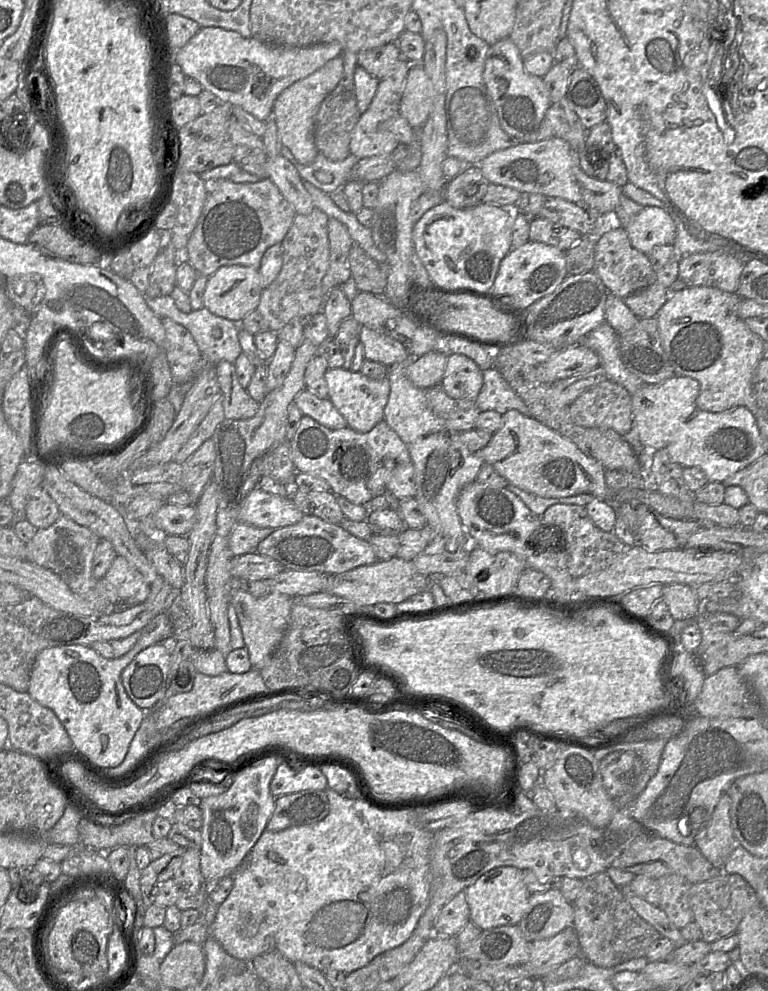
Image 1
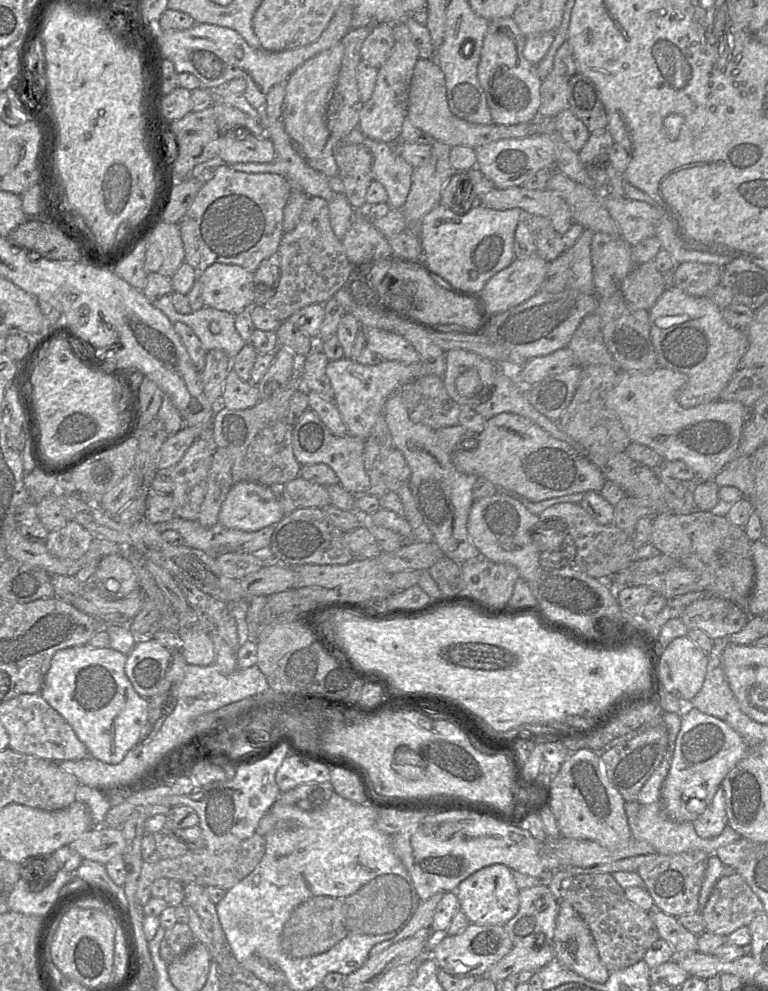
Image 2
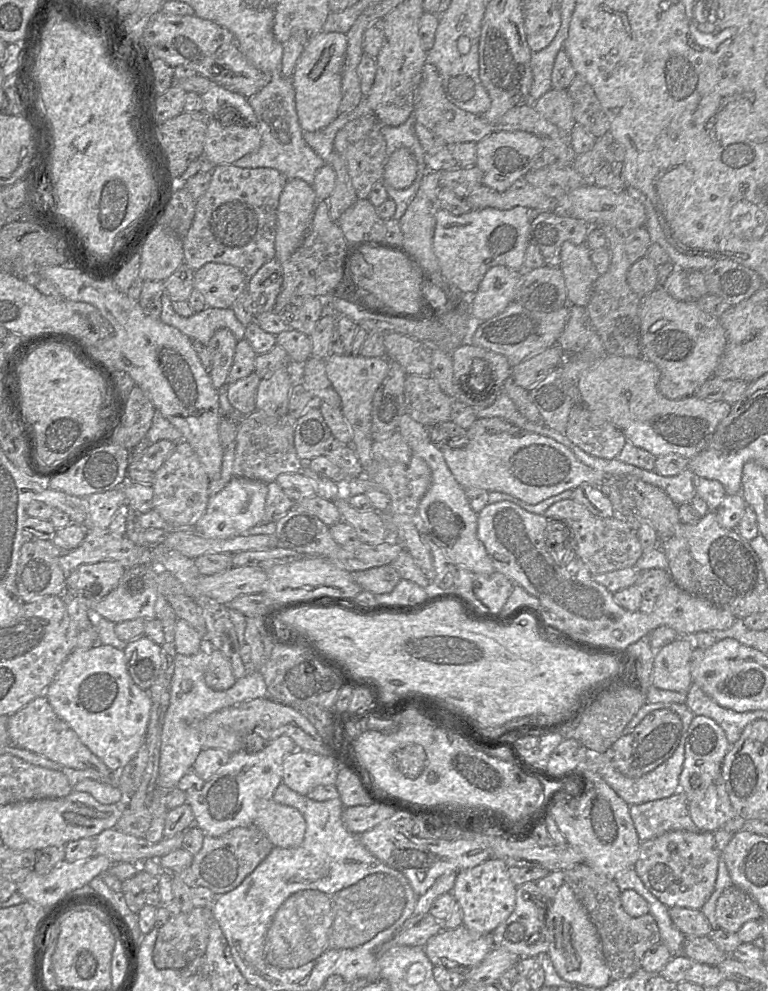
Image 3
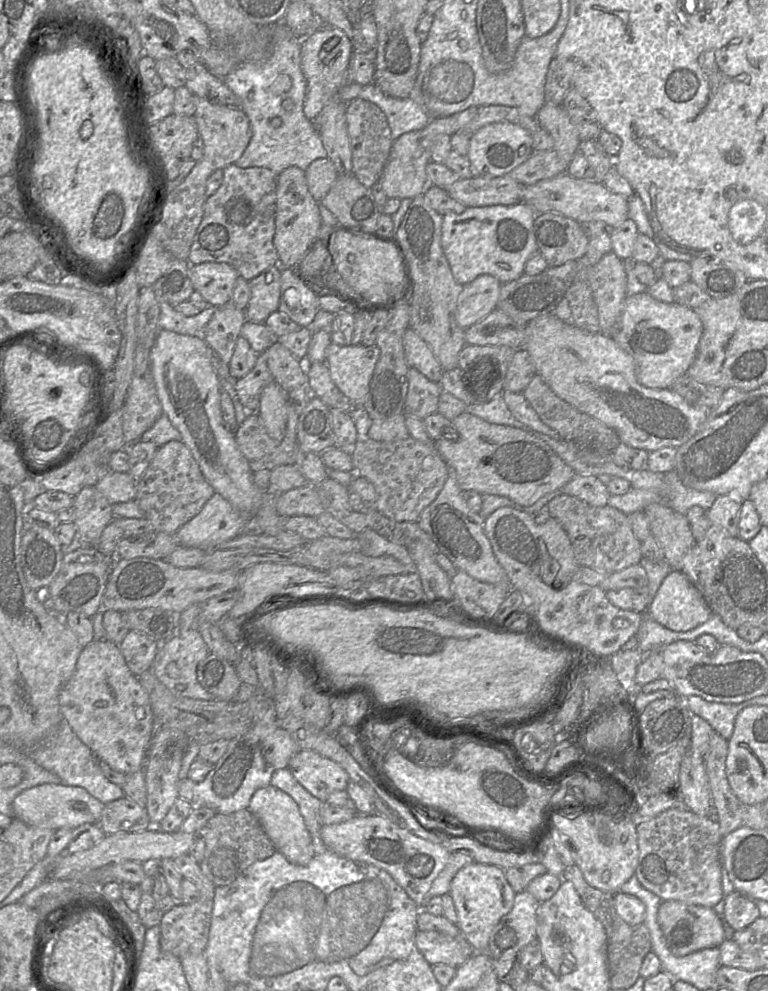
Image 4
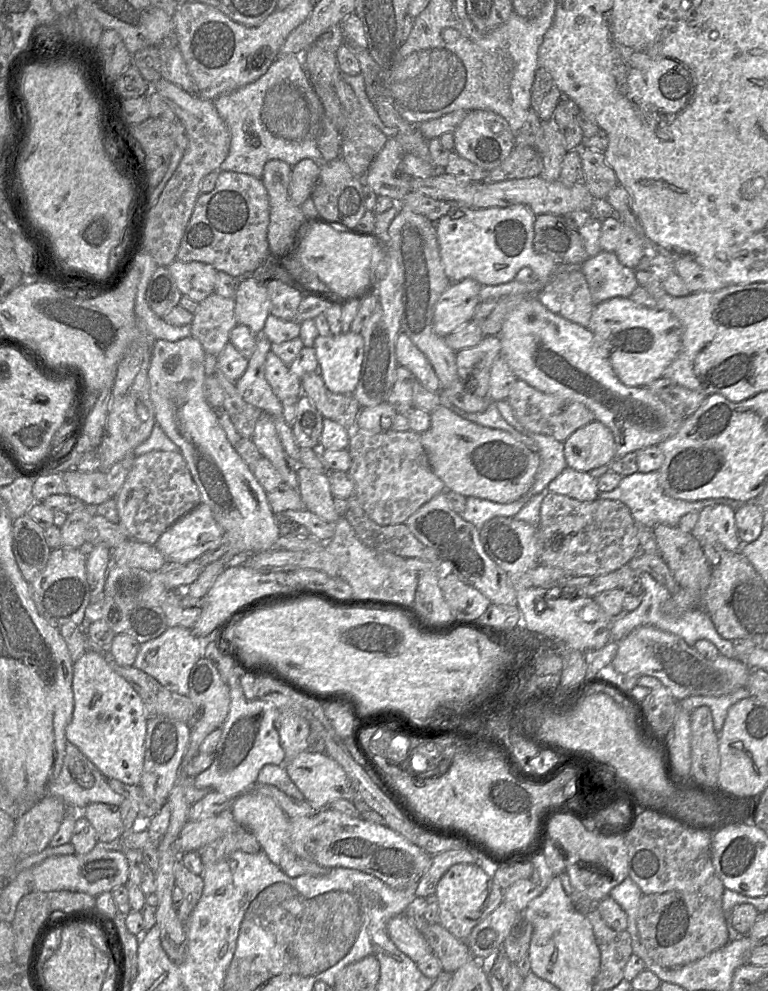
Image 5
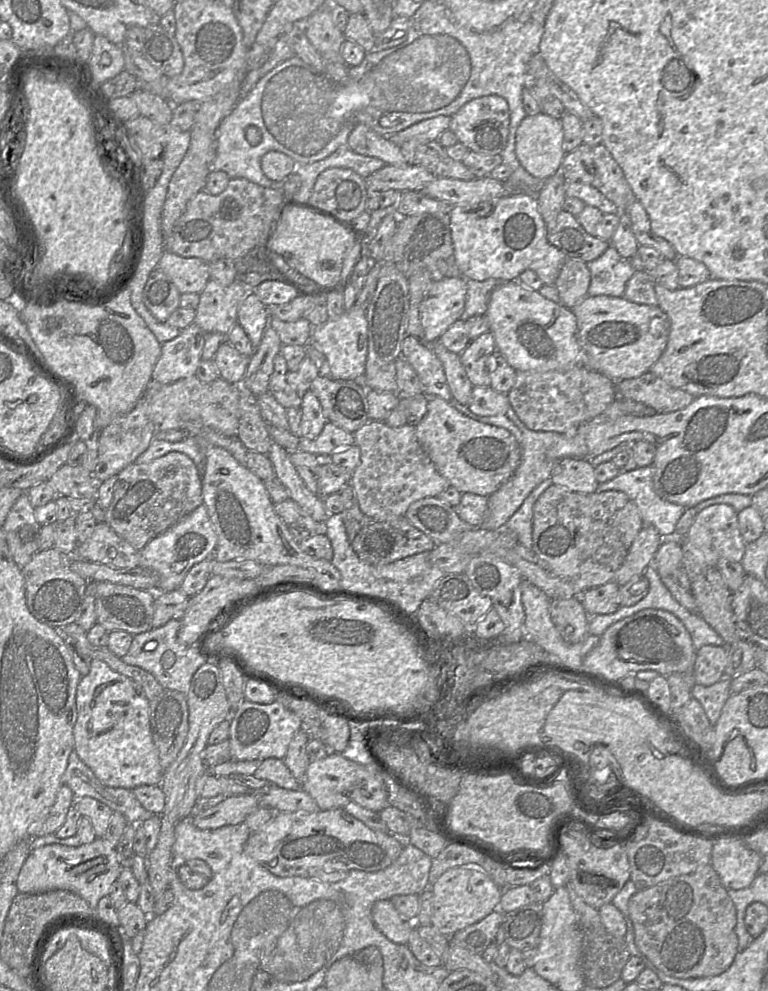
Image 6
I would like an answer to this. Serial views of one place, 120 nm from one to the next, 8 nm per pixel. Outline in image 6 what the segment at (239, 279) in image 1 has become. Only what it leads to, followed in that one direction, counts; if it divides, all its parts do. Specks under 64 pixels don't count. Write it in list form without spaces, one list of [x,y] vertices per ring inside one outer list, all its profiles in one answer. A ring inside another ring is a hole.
[[[164,250],[158,268],[171,279],[181,294],[200,294],[210,280],[208,262],[195,257],[182,257],[167,250]]]

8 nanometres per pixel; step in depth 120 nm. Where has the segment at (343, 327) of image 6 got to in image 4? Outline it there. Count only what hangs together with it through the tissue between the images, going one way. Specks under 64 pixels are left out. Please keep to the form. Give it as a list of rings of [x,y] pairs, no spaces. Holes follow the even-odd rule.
[[[330,343],[326,350],[324,363],[328,366],[333,383],[350,400],[349,414],[353,420],[354,412],[364,408],[378,359],[379,350],[376,346],[339,346]]]

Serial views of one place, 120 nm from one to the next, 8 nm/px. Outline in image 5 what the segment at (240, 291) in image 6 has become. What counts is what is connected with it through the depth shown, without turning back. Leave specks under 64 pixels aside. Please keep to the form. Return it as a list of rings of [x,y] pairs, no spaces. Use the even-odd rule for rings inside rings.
[[[214,292],[199,302],[190,325],[191,335],[201,343],[205,353],[218,356],[235,325],[235,300]]]

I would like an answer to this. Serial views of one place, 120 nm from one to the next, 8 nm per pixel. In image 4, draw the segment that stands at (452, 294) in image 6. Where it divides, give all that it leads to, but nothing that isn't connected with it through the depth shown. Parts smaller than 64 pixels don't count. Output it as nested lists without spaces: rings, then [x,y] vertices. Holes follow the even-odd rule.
[[[483,274],[463,286],[458,296],[455,320],[466,329],[485,318],[496,308],[501,283],[492,275]]]

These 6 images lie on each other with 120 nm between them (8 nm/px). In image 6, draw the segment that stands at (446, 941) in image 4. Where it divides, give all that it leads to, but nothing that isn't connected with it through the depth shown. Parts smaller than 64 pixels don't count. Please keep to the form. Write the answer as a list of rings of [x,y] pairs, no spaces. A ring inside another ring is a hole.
[[[380,900],[371,909],[372,921],[375,927],[390,941],[396,944],[408,945],[411,930],[415,925],[401,918],[390,900]]]

